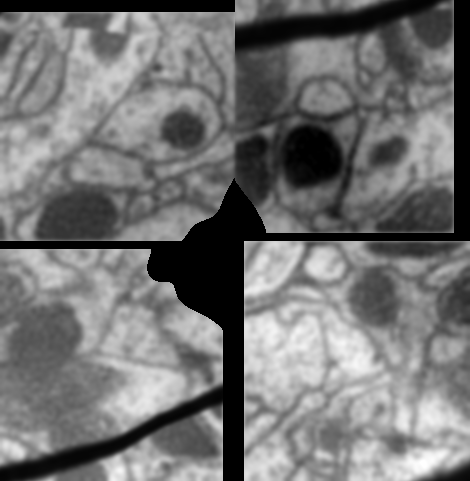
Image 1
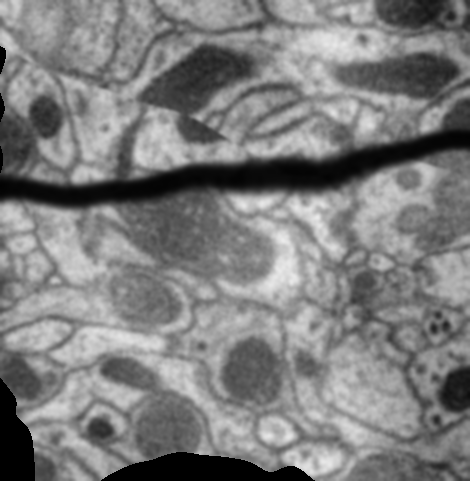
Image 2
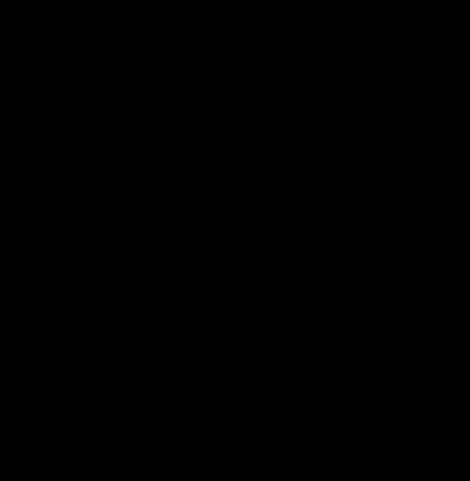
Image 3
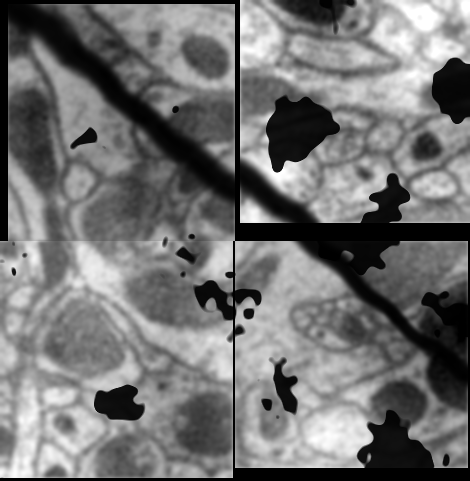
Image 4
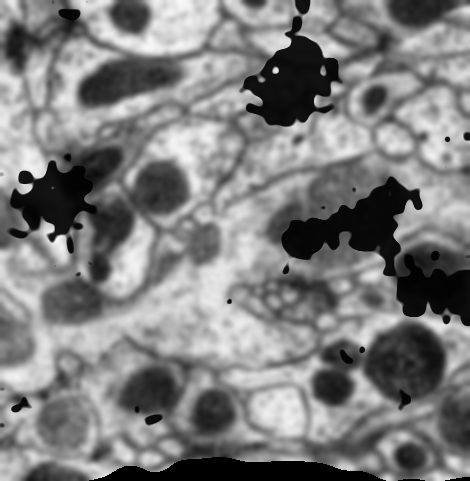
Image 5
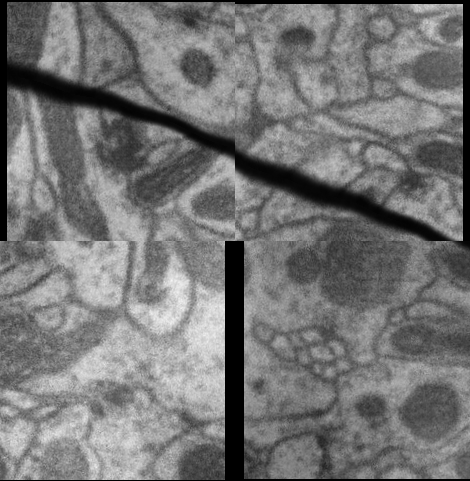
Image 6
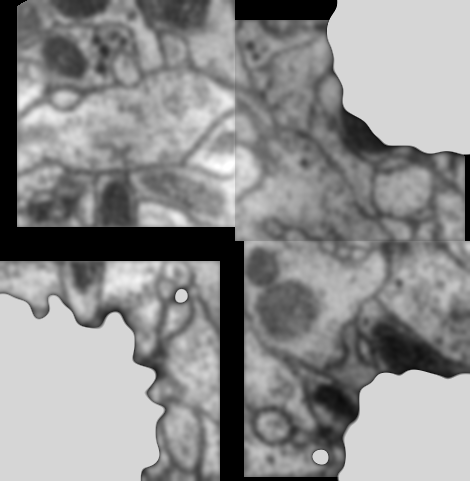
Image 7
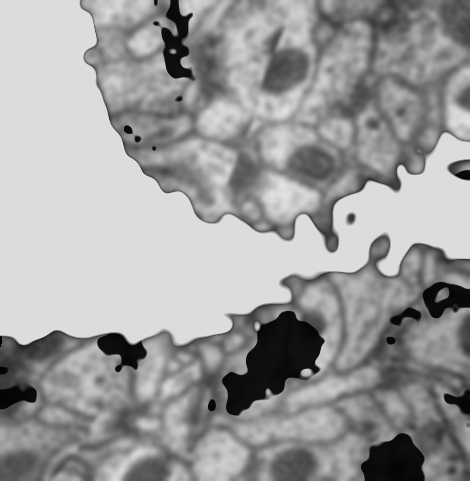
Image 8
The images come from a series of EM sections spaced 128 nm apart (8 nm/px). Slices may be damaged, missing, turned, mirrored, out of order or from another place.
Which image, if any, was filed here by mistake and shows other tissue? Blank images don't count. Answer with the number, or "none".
none

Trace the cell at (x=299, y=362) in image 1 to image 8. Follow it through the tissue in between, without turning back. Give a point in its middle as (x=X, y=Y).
(x=216, y=459)

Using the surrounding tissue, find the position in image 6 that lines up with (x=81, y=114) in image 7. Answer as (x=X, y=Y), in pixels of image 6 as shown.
(x=67, y=201)

